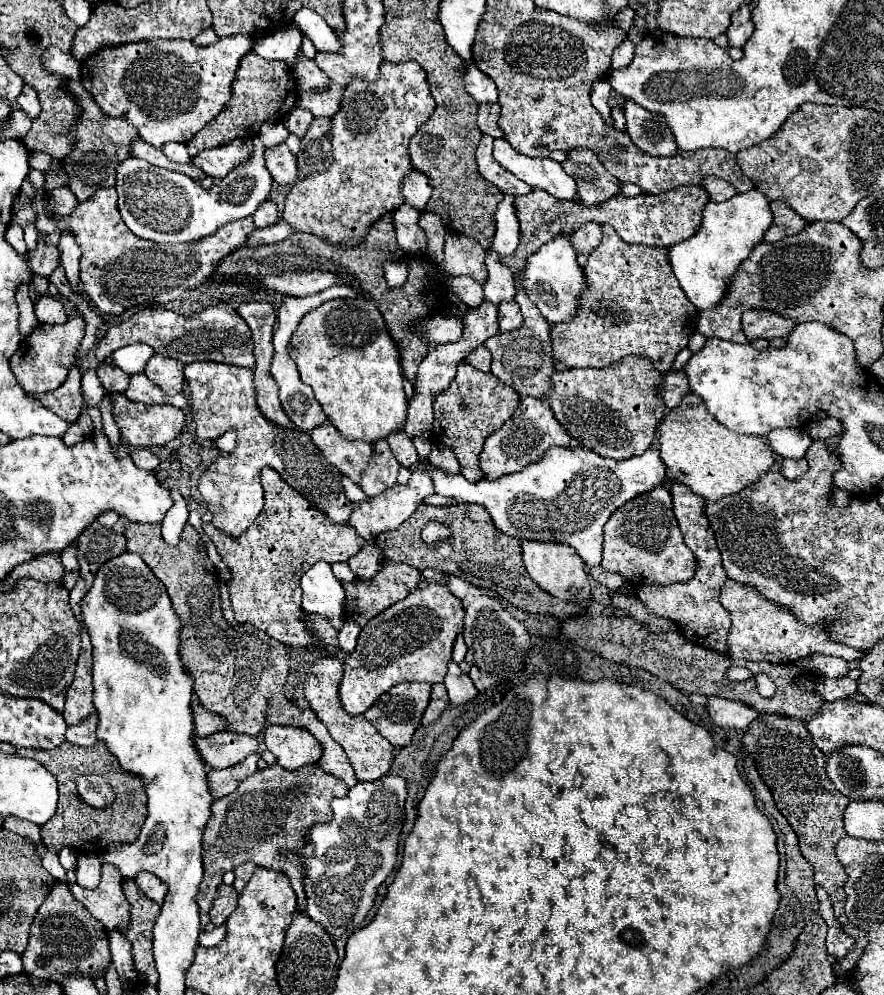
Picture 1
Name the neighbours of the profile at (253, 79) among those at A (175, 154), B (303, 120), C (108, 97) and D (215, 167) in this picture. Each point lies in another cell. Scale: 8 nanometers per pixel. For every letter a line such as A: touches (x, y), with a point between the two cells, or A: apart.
A: touches (187, 151)
B: touches (289, 113)
C: touches (227, 103)
D: touches (221, 145)

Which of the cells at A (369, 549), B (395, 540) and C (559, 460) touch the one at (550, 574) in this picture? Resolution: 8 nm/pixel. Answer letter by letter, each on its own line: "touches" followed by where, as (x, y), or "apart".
A: apart
B: touches (532, 578)
C: touches (558, 542)

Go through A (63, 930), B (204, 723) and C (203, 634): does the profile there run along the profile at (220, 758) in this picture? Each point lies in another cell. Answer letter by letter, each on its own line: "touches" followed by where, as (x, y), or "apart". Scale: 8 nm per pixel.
A: apart
B: touches (210, 734)
C: touches (241, 732)

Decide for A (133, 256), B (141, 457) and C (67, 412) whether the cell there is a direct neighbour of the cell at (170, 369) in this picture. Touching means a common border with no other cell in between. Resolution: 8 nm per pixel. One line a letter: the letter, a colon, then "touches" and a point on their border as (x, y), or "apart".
A: apart
B: apart
C: apart

